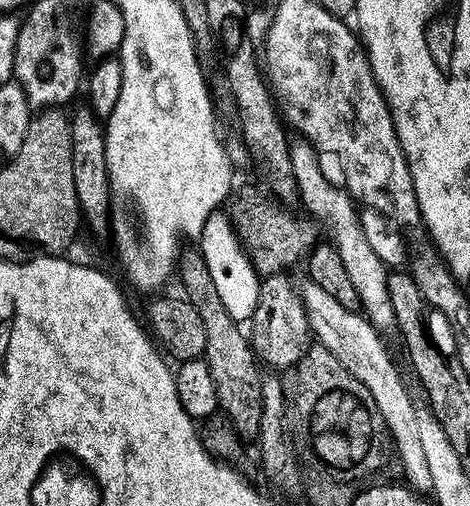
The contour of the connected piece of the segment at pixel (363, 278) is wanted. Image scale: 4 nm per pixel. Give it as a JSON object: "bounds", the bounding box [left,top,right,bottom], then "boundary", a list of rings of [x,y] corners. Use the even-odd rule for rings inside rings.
{"bounds":[290,136,396,327],"boundary":[[[302,136],[292,137],[290,147],[293,172],[299,185],[299,196],[302,205],[307,205],[311,210],[319,210],[320,215],[318,214],[318,217],[320,219],[323,217],[331,221],[331,228],[335,232],[335,239],[333,239],[335,251],[339,253],[345,264],[345,272],[353,284],[362,313],[370,319],[375,327],[394,327],[396,325],[395,312],[391,303],[391,293],[387,287],[389,270],[377,254],[373,252],[372,245],[365,240],[365,234],[362,232],[359,223],[359,210],[356,203],[342,185],[336,184],[334,186],[323,175],[323,166],[319,163],[321,155],[306,138]]]}

